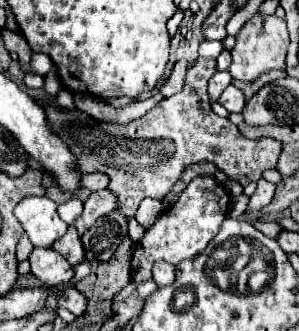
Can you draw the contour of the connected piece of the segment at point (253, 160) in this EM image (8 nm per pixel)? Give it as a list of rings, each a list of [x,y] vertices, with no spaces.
[[[199,58],[185,76],[185,86],[181,92],[163,98],[159,106],[149,110],[145,116],[129,122],[129,124],[115,124],[115,122],[99,122],[93,120],[87,112],[81,112],[77,108],[67,110],[57,106],[53,100],[43,106],[47,122],[51,130],[69,146],[73,156],[77,158],[77,170],[79,174],[91,174],[91,172],[101,172],[109,176],[109,190],[117,196],[117,208],[125,216],[133,216],[141,204],[143,198],[157,198],[163,200],[165,194],[173,188],[173,184],[181,178],[183,170],[195,162],[213,162],[227,178],[239,182],[241,186],[247,186],[249,182],[257,182],[261,178],[261,172],[267,168],[275,168],[279,154],[281,154],[281,142],[271,140],[271,138],[261,138],[261,140],[247,140],[239,134],[237,126],[229,122],[227,118],[219,118],[209,104],[207,98],[207,82],[215,74],[215,60],[205,60]]]

